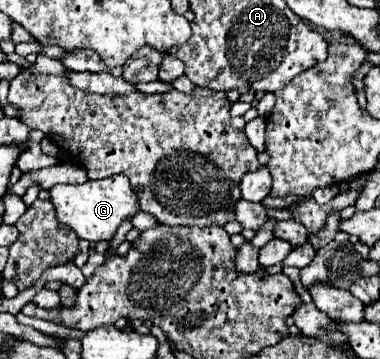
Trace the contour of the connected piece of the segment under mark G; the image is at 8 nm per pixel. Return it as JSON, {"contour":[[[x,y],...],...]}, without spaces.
{"contour":[[[110,176],[102,180],[86,180],[84,184],[56,184],[50,188],[50,202],[56,208],[56,218],[88,242],[112,240],[116,228],[132,218],[138,208],[138,196],[132,192],[126,176]]]}

